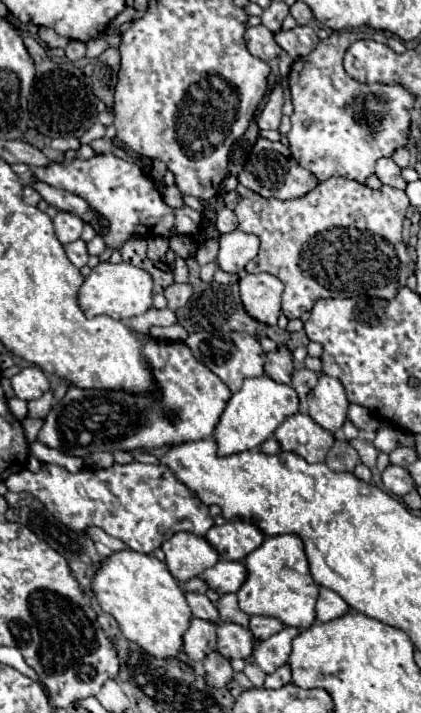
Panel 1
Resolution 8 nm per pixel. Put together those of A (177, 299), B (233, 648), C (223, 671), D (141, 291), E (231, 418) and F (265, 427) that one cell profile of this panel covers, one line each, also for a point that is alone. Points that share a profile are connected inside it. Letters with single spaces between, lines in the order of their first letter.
A
B
C
D
E F

